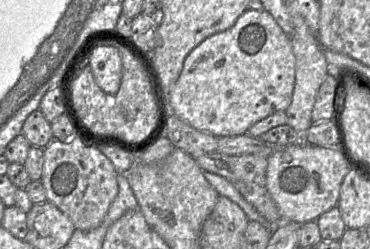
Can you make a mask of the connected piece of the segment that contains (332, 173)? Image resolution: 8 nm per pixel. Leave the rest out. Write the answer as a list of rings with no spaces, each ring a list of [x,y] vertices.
[[[289,144],[268,157],[266,183],[283,221],[303,224],[338,205],[341,184],[350,167],[335,147]]]

